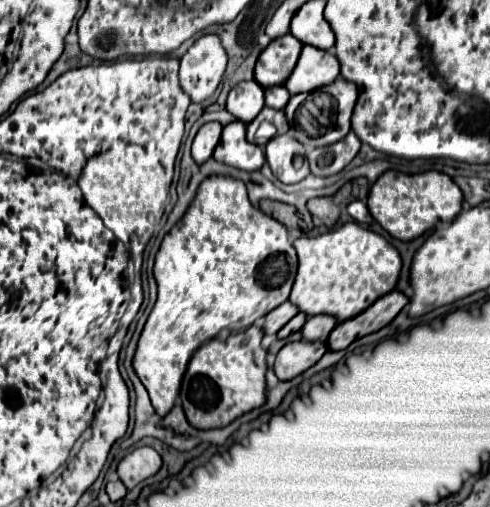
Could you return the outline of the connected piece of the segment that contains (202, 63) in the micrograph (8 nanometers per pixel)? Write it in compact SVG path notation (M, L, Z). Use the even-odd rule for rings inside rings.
M216 36L198 38L180 60L180 88L192 102L210 98L226 70L226 52Z

